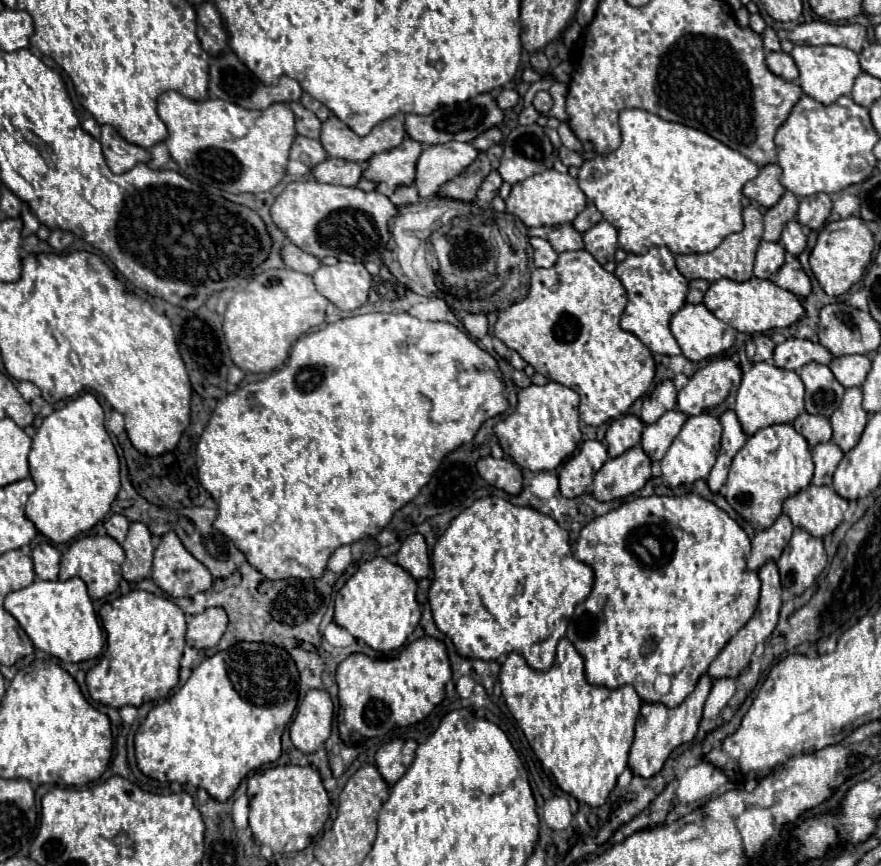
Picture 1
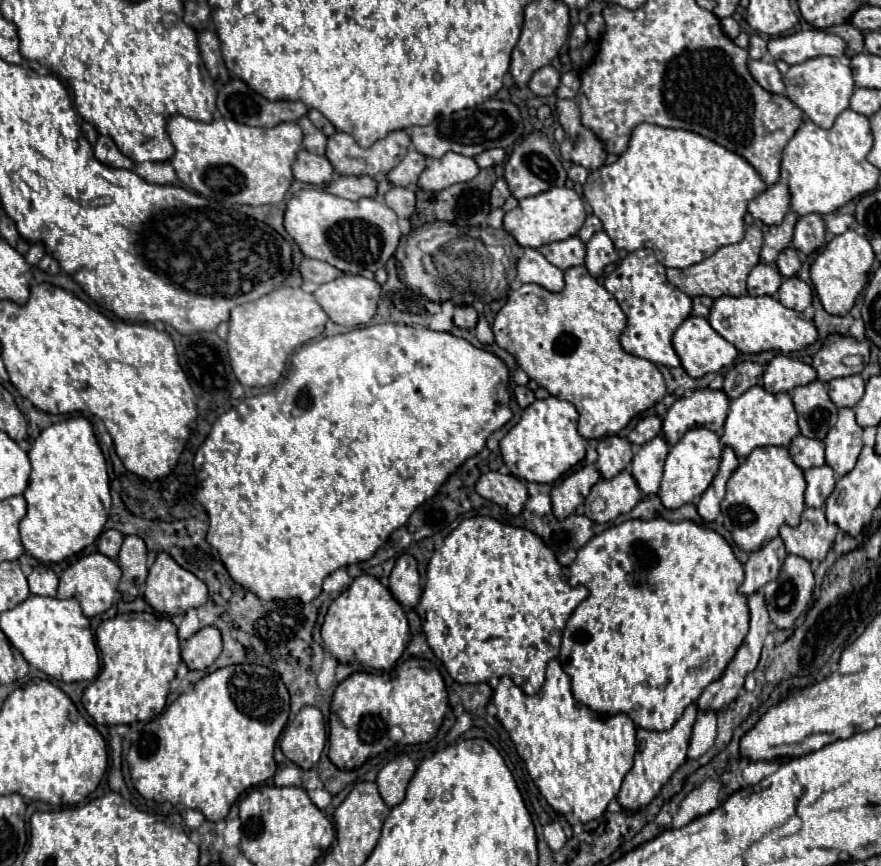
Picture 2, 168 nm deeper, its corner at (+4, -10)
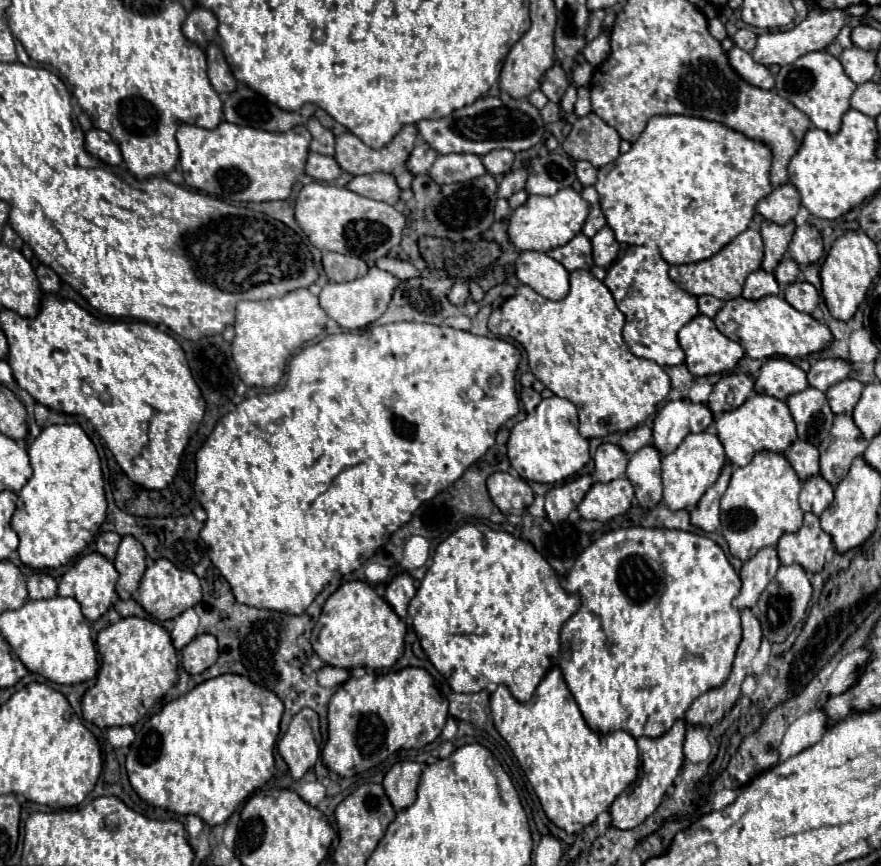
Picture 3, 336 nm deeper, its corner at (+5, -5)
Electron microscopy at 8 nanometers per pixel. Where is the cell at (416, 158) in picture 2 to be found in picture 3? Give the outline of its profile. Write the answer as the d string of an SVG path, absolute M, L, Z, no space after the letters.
M416 144L414 146L414 150L412 150L412 154L408 156L408 160L406 160L406 168L412 172L412 174L424 174L424 172L428 172L430 170L430 166L432 166L432 162L436 160L436 152L428 146L428 144Z

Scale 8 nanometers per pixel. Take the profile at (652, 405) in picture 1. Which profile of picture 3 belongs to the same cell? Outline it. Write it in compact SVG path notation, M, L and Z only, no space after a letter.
M638 426L638 428L632 428L632 430L628 430L628 432L622 434L620 446L628 454L632 454L632 452L640 450L642 446L650 444L650 440L652 440L652 430L648 426Z

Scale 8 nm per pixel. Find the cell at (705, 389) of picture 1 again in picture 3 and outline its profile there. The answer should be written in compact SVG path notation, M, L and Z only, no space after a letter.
M692 400L668 402L656 416L652 432L654 446L664 454L674 452L686 434L704 432L714 422L714 414L708 404L696 404Z

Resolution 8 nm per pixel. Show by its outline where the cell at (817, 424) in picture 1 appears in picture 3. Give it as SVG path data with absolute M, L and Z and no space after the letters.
M796 440L784 452L784 456L792 464L792 468L796 470L796 474L800 476L800 480L806 480L806 478L810 478L810 476L814 476L814 474L820 472L820 452L810 442Z

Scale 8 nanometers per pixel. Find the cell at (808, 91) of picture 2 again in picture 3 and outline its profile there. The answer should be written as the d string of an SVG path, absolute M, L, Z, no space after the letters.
M820 50L804 54L796 62L782 66L776 76L774 90L782 98L788 98L798 110L802 110L816 128L834 134L840 130L842 114L850 108L850 96L856 90L856 84L848 78L836 56L826 50Z

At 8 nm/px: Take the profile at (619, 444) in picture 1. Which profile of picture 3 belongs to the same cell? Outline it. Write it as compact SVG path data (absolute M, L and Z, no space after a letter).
M604 442L598 446L594 462L596 462L594 478L598 482L610 482L610 480L624 476L626 464L628 464L628 454L618 444Z

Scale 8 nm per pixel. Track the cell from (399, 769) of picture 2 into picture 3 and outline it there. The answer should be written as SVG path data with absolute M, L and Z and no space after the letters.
M410 760L398 762L386 772L382 786L384 786L396 812L408 808L416 800L416 788L418 788L420 772L422 772L420 764L410 762Z

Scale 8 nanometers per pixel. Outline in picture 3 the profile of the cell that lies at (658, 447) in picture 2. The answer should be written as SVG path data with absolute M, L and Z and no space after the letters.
M652 444L640 448L630 456L626 476L634 486L640 506L654 508L662 500L660 482L660 450Z

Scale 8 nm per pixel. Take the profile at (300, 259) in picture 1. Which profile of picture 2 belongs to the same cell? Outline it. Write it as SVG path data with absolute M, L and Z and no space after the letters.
M305 259L301 263L301 275L303 281L313 281L313 283L329 283L333 279L343 277L343 271L339 271L337 267L325 263L325 261L317 261L317 259Z

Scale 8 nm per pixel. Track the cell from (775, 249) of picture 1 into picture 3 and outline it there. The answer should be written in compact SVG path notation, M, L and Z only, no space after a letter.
M758 268L758 270L754 270L754 272L746 278L742 296L748 298L748 300L756 300L756 298L762 298L762 296L778 294L778 292L780 292L780 286L778 286L774 274L772 274L772 272L766 272L766 270L762 270L762 268Z

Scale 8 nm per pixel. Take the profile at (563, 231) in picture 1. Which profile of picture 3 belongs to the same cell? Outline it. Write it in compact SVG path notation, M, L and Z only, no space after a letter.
M576 234L568 244L552 248L550 258L556 258L568 272L572 270L590 270L592 268L592 246L584 234Z

